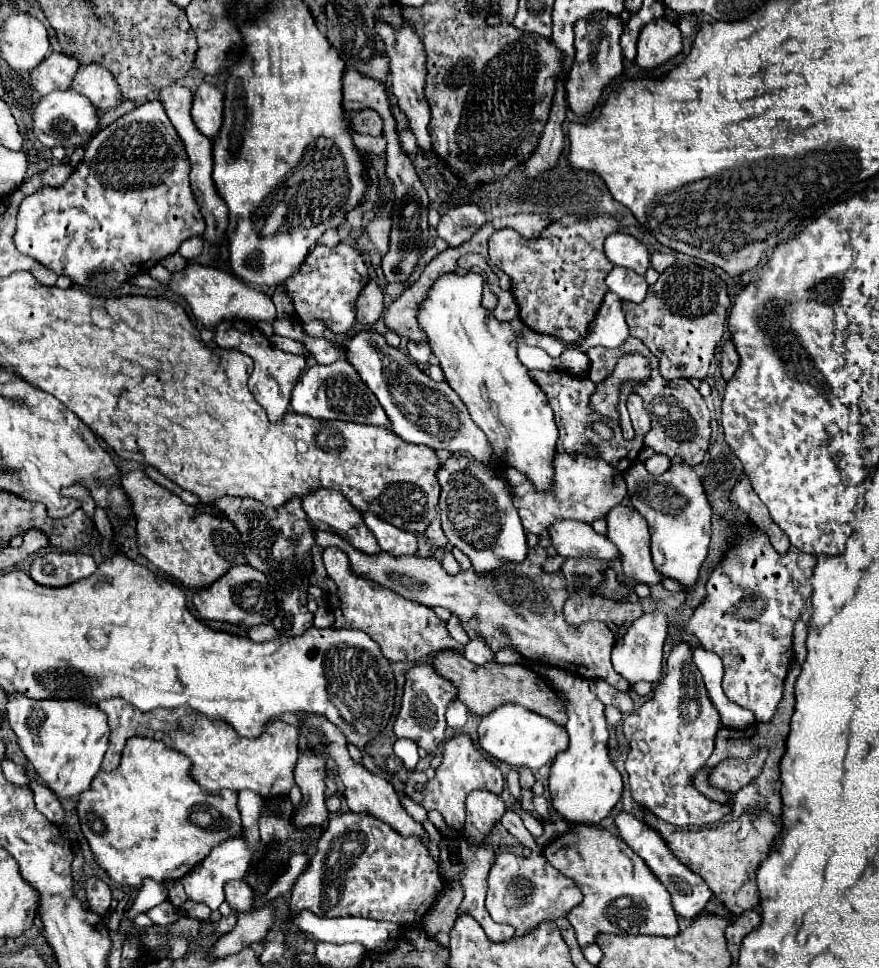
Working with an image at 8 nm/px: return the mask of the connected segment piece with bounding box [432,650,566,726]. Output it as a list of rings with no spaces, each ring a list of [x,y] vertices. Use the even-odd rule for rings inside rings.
[[[444,650],[440,652],[434,662],[432,662],[438,672],[448,678],[456,688],[458,688],[458,700],[466,704],[466,708],[478,716],[488,714],[496,706],[502,704],[520,704],[526,710],[532,710],[540,716],[550,718],[558,726],[566,724],[566,712],[560,696],[554,692],[554,688],[548,684],[546,678],[536,674],[534,670],[522,666],[522,664],[496,664],[496,662],[486,662],[484,666],[476,666],[464,658],[460,652]]]

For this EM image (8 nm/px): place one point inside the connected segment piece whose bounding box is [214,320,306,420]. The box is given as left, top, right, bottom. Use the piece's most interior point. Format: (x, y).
(275, 372)

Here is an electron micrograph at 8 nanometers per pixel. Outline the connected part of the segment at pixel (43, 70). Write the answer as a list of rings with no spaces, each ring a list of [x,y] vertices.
[[[52,52],[48,58],[44,58],[44,62],[40,62],[32,70],[30,82],[42,96],[54,90],[68,90],[78,68],[80,64],[76,58]]]

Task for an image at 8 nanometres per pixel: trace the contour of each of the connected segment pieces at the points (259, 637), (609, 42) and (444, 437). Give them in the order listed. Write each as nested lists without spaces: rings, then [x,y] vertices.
[[[256,626],[254,630],[248,630],[248,636],[254,642],[266,642],[278,638],[278,630],[274,630],[274,626]]]
[[[594,12],[590,18],[582,18],[574,26],[576,32],[576,56],[574,64],[566,78],[566,94],[570,108],[576,114],[590,114],[594,104],[598,102],[604,86],[614,78],[622,74],[622,50],[620,50],[620,34],[622,34],[622,20],[620,16],[606,14],[606,12]]]
[[[362,330],[352,338],[346,338],[342,348],[346,352],[346,360],[356,368],[362,382],[376,394],[378,402],[386,410],[392,422],[390,430],[402,440],[424,444],[432,450],[464,450],[488,466],[498,462],[498,456],[492,454],[484,432],[472,422],[466,406],[446,380],[432,380],[418,366],[414,366],[410,356],[390,346],[386,338],[374,330]]]

